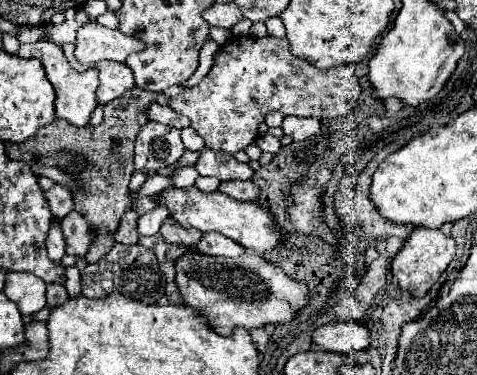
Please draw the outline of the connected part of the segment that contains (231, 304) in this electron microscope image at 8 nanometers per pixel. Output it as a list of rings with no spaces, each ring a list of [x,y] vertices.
[[[186,248],[186,252],[176,260],[176,286],[186,306],[200,312],[200,316],[214,326],[218,334],[230,334],[232,328],[258,328],[264,324],[280,324],[294,318],[296,310],[306,304],[308,288],[300,282],[288,278],[278,266],[268,264],[262,256],[254,252],[246,252],[238,258],[222,258],[222,256],[208,256],[200,254],[196,248]]]

